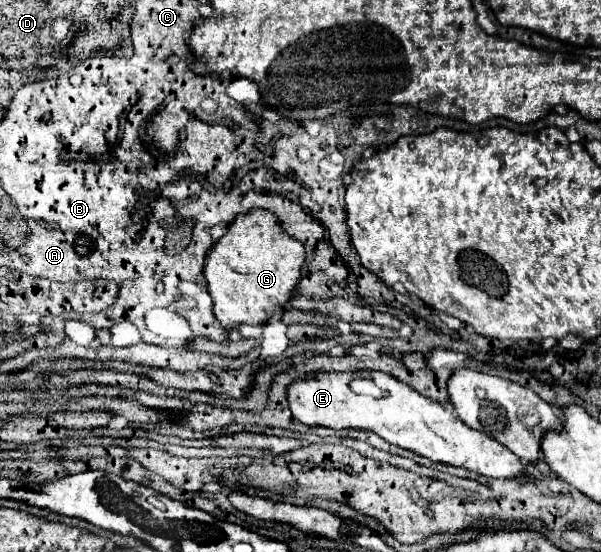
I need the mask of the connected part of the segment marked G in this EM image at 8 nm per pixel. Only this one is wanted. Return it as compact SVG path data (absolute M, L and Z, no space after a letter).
M253 210L241 214L221 236L205 258L207 290L213 298L213 314L229 332L241 324L261 326L277 310L285 308L293 296L305 262L305 248L295 238L287 236L275 214L267 210Z

